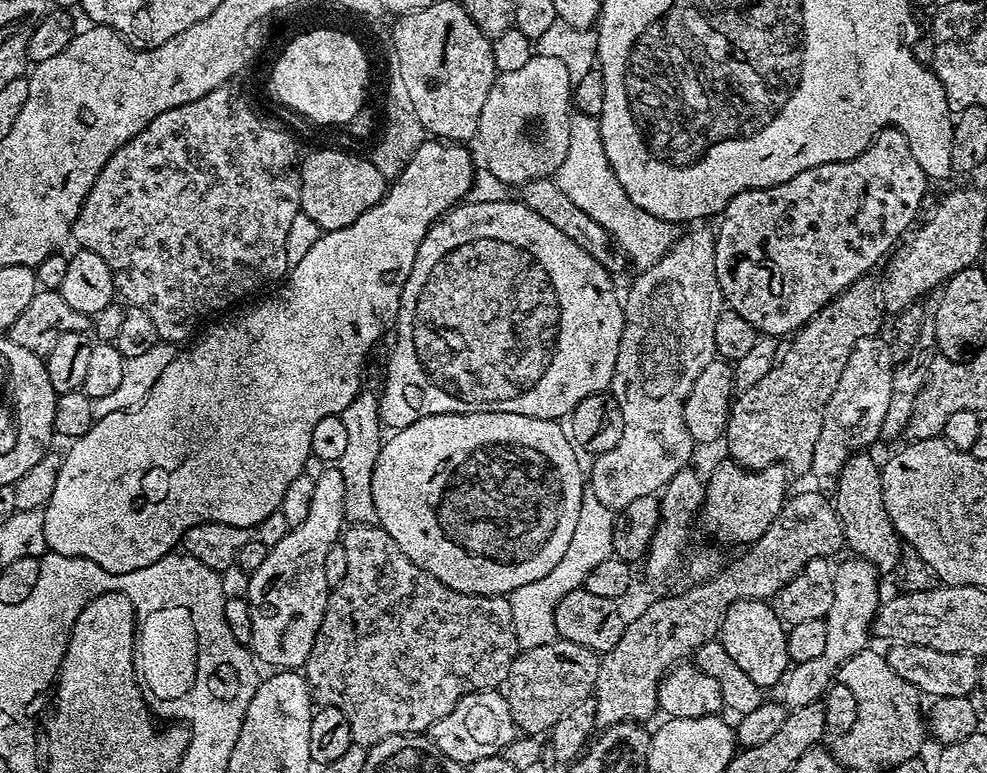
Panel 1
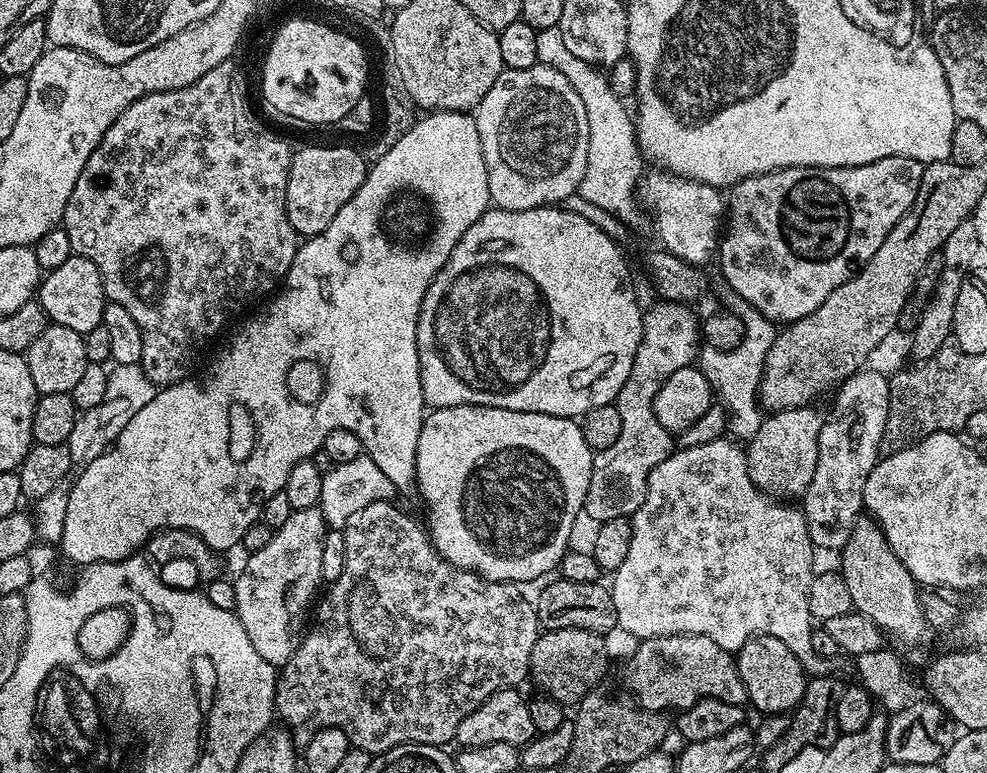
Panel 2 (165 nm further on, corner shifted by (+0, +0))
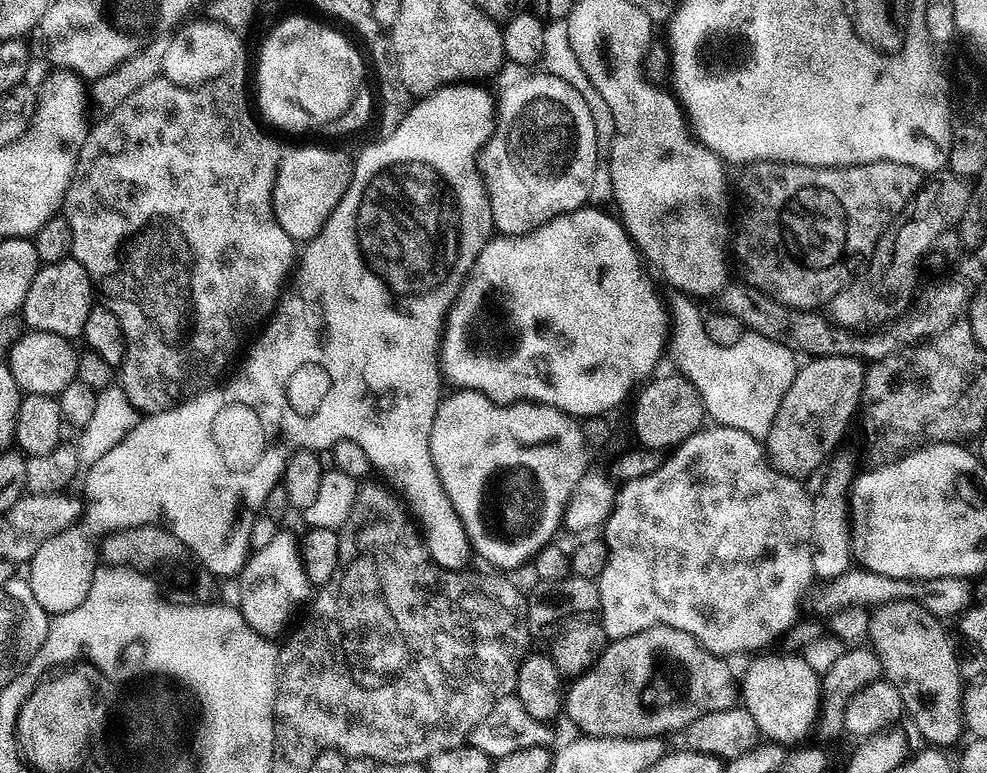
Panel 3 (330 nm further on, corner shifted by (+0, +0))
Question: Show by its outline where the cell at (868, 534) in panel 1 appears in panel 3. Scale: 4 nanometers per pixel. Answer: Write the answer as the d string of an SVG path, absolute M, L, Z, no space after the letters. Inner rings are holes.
M895 600L877 607L870 615L868 640L870 647L880 660L883 679L891 682L902 694L907 719L916 723L916 728L932 746L961 743L960 735L965 735L964 697L960 684L960 664L956 661L956 652L952 649L952 640L944 633L939 619L927 611L918 601Z

